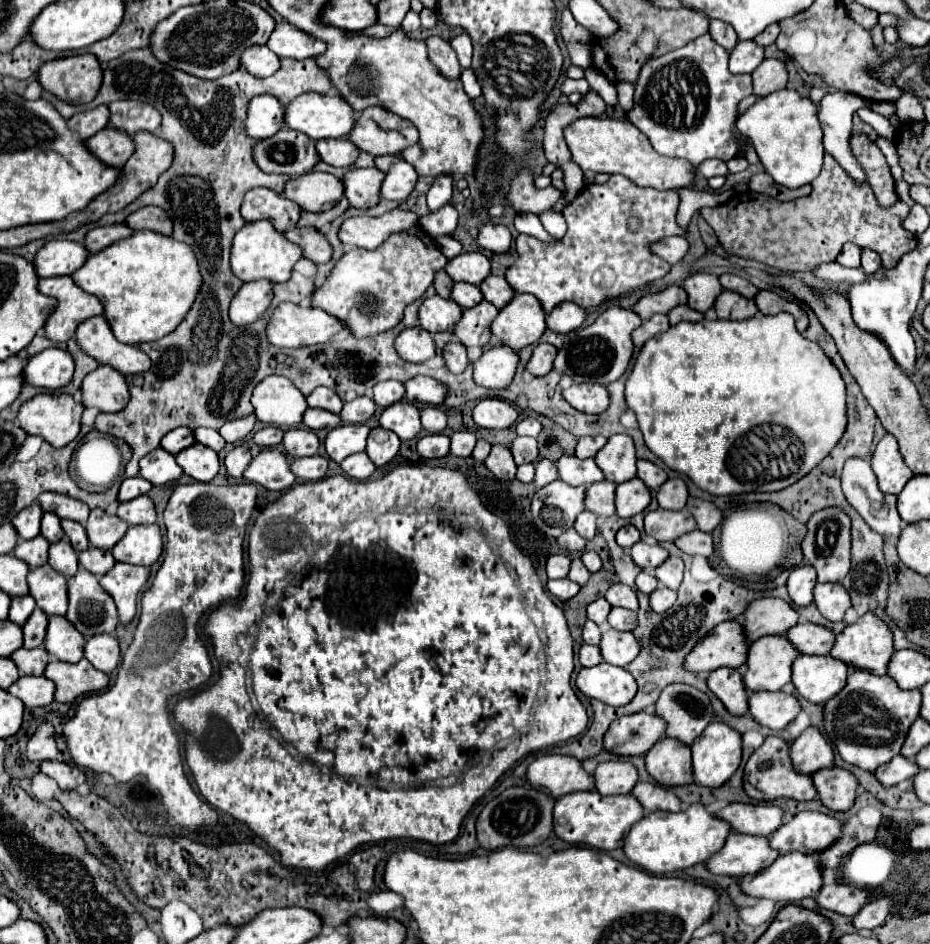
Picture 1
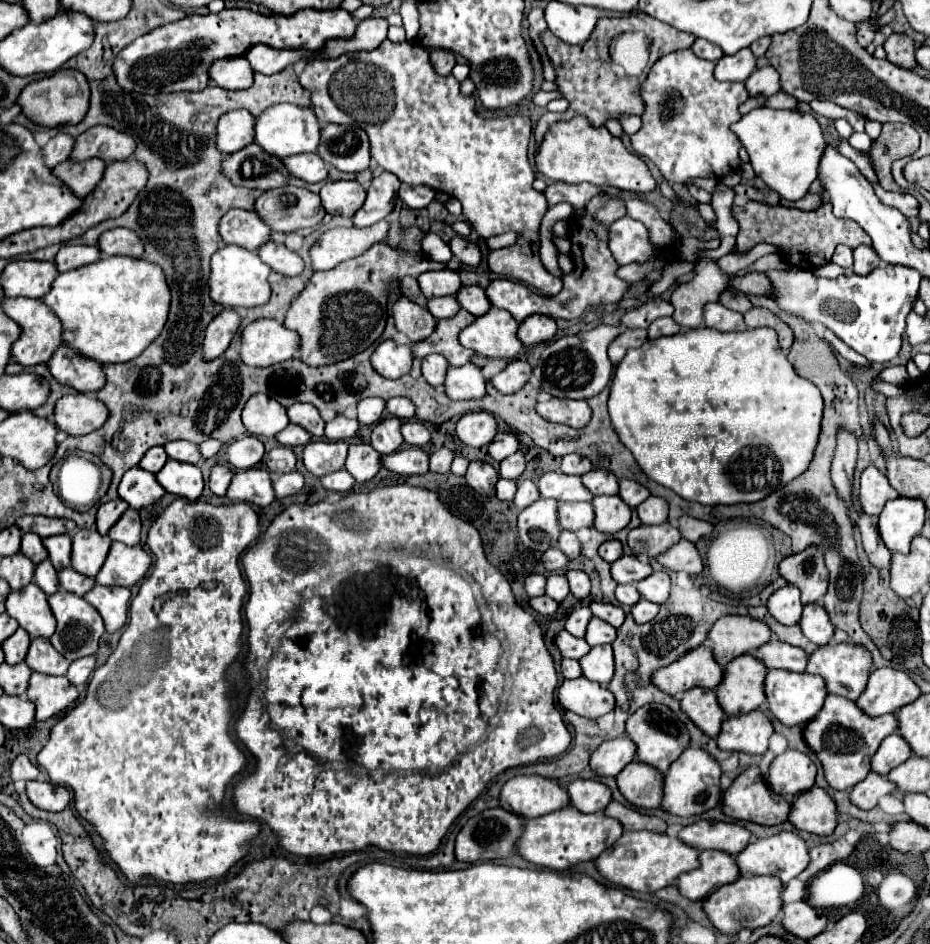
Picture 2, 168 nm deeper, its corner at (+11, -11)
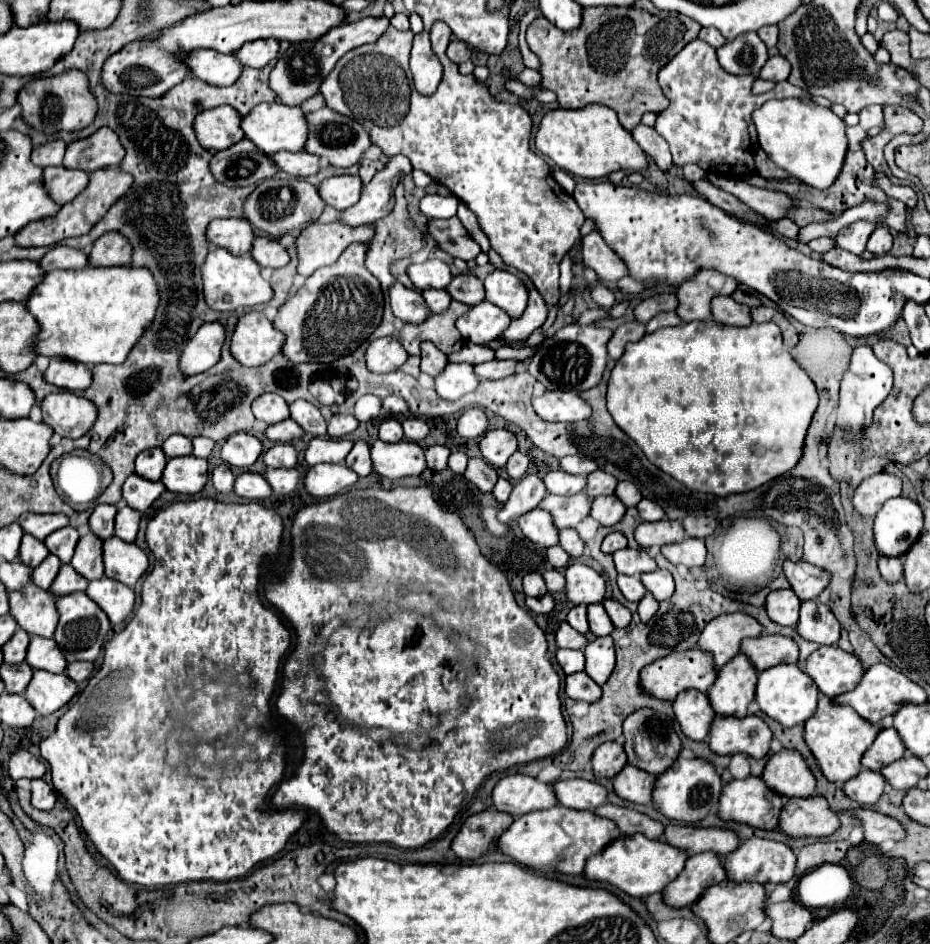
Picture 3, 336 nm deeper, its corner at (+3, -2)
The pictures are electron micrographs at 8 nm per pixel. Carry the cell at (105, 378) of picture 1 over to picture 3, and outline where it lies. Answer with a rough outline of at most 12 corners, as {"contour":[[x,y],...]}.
{"contour":[[69,391],[41,401],[41,421],[53,433],[79,439],[97,409]]}

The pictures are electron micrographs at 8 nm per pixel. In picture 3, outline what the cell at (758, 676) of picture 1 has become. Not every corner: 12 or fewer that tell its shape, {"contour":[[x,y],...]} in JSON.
{"contour":[[739,653],[707,697],[717,715],[745,717],[757,671]]}

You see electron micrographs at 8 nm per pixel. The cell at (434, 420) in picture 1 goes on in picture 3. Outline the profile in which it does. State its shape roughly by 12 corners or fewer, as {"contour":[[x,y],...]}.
{"contour":[[417,417],[403,419],[405,439],[421,441],[427,437],[429,427]]}

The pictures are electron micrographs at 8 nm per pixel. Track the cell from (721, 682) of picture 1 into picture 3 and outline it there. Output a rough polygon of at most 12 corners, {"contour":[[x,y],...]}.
{"contour":[[689,689],[673,701],[675,721],[691,741],[705,741],[713,707]]}

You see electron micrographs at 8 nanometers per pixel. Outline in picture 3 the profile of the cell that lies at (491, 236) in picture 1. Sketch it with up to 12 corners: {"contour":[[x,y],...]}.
{"contour":[[457,217],[429,219],[427,237],[463,261],[481,253]]}

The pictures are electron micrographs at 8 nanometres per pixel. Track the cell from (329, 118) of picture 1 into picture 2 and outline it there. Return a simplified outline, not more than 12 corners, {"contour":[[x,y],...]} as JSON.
{"contour":[[269,106],[255,142],[287,158],[317,152],[319,122],[309,106]]}

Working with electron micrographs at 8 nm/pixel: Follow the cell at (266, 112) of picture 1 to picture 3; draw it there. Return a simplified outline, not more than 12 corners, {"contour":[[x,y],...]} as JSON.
{"contour":[[223,105],[197,115],[193,129],[207,151],[243,137],[241,115]]}

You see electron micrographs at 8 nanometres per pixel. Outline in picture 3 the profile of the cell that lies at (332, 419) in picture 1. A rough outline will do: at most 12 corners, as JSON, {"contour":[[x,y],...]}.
{"contour":[[293,419],[279,421],[265,429],[275,443],[289,443],[303,437],[303,429]]}

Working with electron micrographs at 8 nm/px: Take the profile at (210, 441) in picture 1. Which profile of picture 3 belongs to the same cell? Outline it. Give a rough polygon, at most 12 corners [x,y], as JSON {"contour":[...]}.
{"contour":[[171,435],[161,445],[165,457],[191,455],[189,437]]}

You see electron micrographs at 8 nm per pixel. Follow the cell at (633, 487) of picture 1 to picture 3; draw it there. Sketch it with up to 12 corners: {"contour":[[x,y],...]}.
{"contour":[[615,495],[593,499],[591,513],[599,525],[613,527],[625,507]]}

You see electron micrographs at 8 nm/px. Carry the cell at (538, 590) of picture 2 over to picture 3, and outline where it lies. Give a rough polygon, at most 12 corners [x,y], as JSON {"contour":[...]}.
{"contour":[[539,573],[523,577],[523,593],[541,597],[547,593],[545,581]]}

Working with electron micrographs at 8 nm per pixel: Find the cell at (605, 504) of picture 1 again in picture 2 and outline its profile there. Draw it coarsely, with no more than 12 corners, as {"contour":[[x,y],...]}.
{"contour":[[561,502],[559,524],[593,526],[591,502]]}

